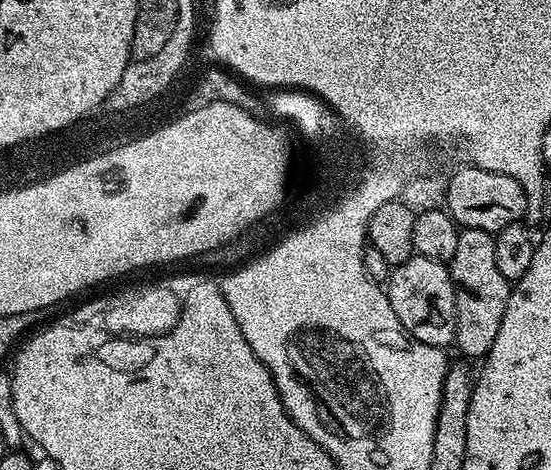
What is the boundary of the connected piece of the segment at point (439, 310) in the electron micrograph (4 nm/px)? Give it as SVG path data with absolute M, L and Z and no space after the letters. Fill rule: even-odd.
M412 256L392 269L385 289L397 320L401 320L401 324L412 338L421 340L421 344L444 348L454 343L455 284L451 280L450 269L444 263Z

